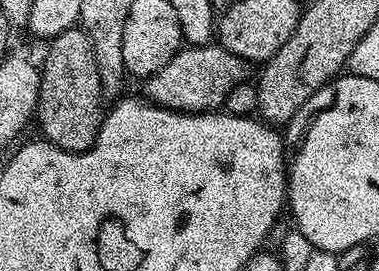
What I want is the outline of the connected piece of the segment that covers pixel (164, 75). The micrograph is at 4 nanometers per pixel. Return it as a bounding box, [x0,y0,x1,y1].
[145,42,247,112]

